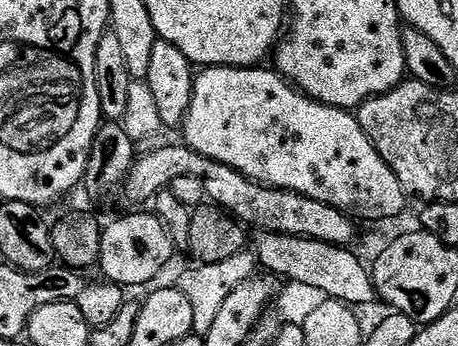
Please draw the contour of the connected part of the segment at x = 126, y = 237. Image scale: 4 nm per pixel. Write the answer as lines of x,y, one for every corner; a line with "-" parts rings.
154,212
131,213
128,217
117,218
111,226
108,224
104,228
98,268
103,269
104,275
107,276
104,278
110,284
120,287
150,286
150,281
170,263
174,253
177,253
177,247

